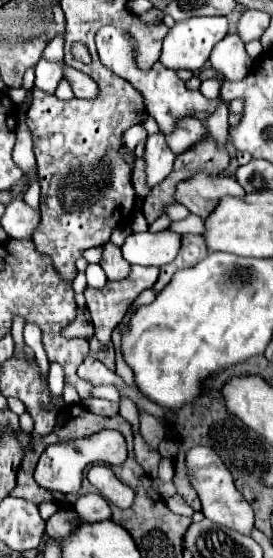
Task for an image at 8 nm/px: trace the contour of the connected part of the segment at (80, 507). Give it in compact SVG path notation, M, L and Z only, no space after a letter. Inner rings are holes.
M83 494L75 502L75 512L83 522L101 522L111 518L111 508L107 500L99 494Z

